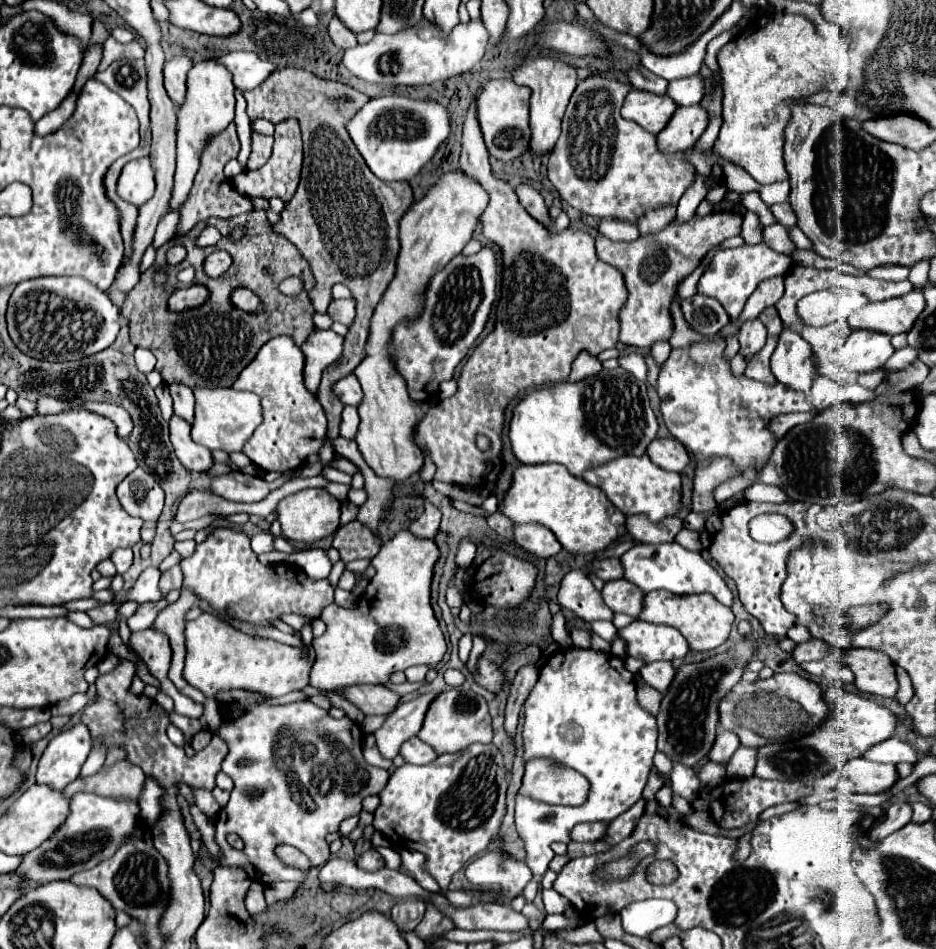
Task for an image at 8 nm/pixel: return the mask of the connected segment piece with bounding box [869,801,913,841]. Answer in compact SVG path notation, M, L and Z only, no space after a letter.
M895 801L889 805L887 813L885 813L885 821L879 823L877 827L873 827L869 831L869 837L879 841L879 839L885 839L887 835L891 835L893 831L905 827L909 821L911 821L911 815L913 815L913 809L907 801Z

